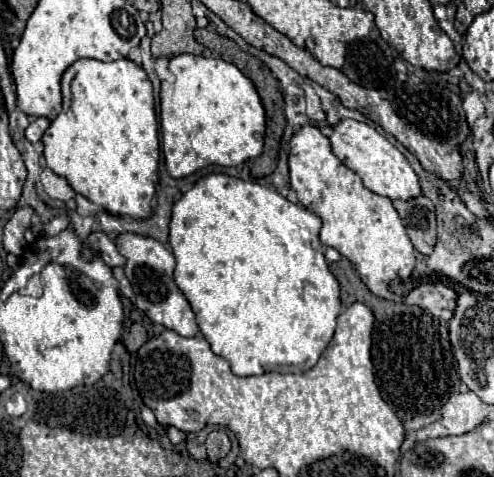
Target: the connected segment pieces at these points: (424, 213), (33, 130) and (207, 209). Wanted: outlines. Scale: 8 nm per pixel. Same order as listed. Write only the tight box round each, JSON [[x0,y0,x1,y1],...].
[[395,196,437,254],[25,118,51,144],[169,174,341,376]]

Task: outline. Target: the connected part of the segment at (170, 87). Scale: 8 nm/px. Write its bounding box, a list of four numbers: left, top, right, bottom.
[161,54,265,178]

